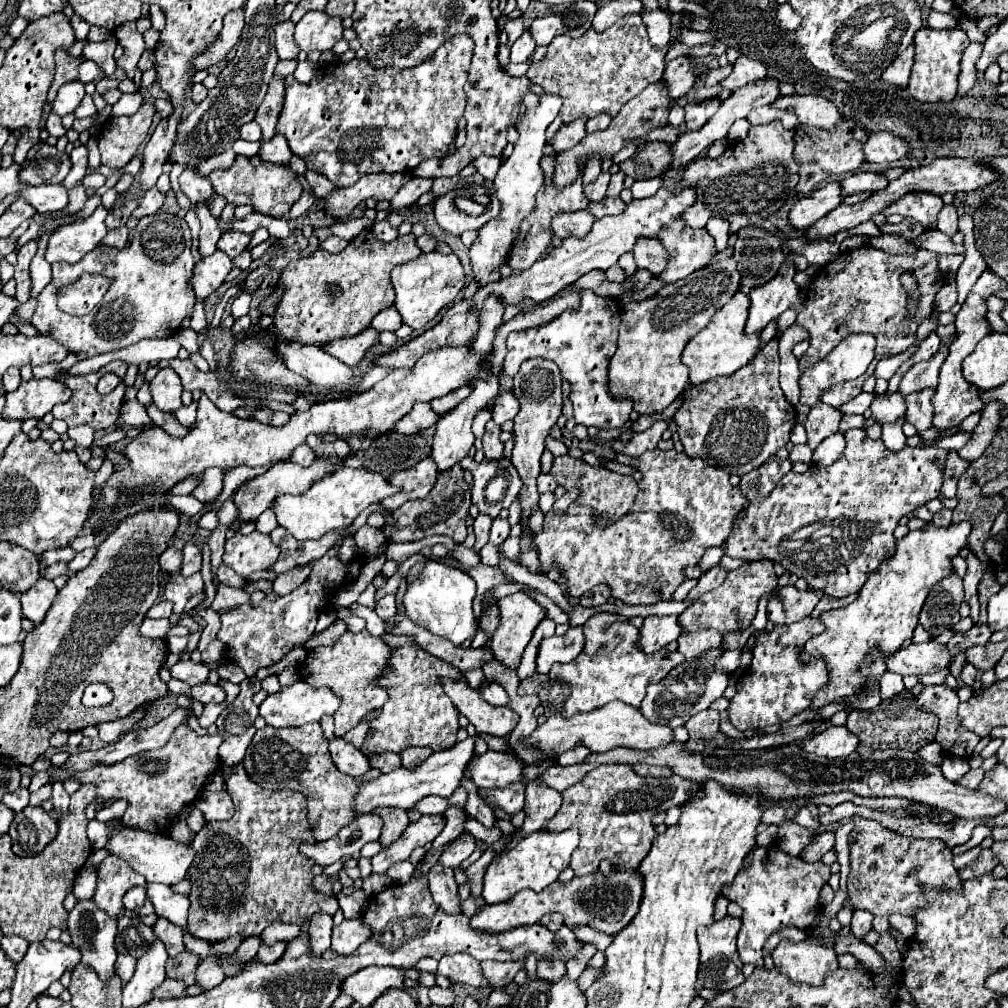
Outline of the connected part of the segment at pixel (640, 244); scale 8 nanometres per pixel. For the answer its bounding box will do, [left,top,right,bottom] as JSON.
[633,237,667,275]

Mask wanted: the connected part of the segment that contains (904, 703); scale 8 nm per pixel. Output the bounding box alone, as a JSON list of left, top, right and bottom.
[847,689,939,753]

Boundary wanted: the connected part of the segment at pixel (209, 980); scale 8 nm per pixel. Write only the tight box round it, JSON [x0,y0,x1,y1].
[197,957,225,989]

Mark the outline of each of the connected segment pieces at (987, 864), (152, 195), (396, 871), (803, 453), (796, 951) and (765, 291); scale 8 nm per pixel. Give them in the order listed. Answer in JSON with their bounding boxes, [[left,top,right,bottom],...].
[[959,849,997,881],[135,185,165,219],[387,861,413,883],[789,444,813,464],[771,939,837,985],[745,253,804,333]]

